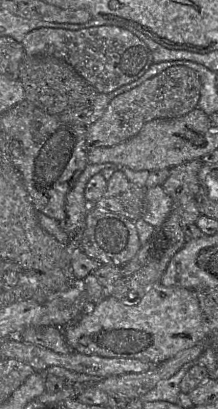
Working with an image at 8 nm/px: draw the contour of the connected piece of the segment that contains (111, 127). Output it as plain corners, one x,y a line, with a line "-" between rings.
171,66
142,84
123,92
107,105
103,115
86,127
87,152
100,147
110,147
134,137
144,124
155,119
183,116
197,107
201,90
198,73
186,66

